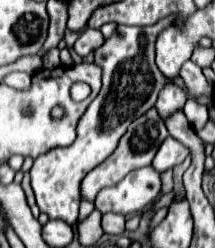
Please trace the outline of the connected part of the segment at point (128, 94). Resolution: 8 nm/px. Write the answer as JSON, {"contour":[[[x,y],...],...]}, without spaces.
{"contour":[[[171,18],[159,20],[155,26],[117,26],[113,36],[95,50],[95,64],[103,70],[103,88],[79,120],[75,142],[41,154],[31,168],[37,206],[49,218],[65,220],[71,226],[77,222],[81,180],[115,150],[129,124],[153,108],[159,92],[169,84],[169,78],[155,64],[155,40],[169,24]]]}

